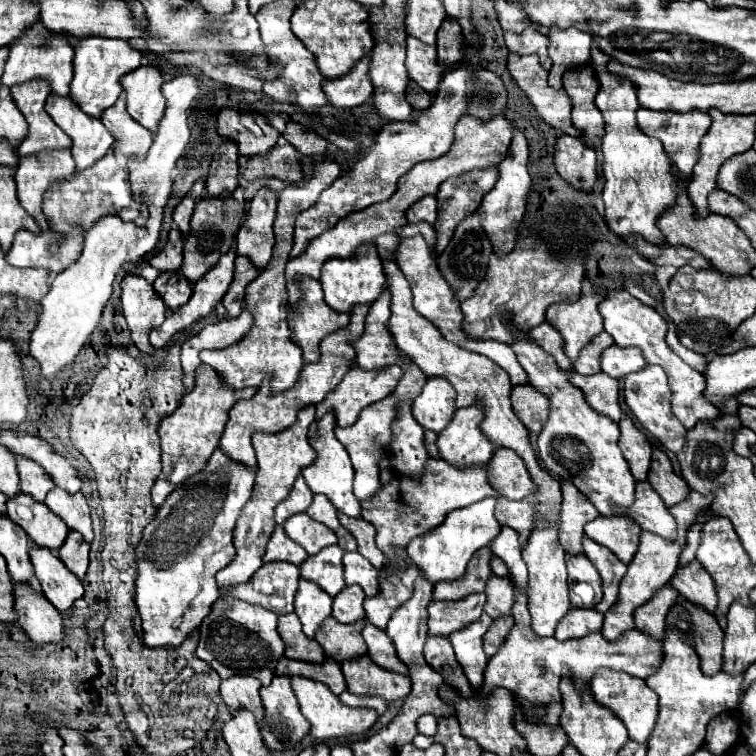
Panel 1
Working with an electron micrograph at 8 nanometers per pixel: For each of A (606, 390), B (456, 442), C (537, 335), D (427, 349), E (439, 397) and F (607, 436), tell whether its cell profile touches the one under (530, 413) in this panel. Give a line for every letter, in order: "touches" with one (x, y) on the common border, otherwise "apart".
A: apart
B: apart
C: apart
D: touches (514, 411)
E: apart
F: touches (548, 400)

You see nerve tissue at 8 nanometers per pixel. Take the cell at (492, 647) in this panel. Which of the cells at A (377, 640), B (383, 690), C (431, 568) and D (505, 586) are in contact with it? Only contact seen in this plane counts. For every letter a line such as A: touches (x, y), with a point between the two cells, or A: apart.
A: apart
B: apart
C: apart
D: touches (502, 616)

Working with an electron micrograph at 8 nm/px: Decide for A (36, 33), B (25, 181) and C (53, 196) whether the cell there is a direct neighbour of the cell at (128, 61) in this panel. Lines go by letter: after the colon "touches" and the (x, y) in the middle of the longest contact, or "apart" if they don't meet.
A: touches (72, 70)
B: apart
C: touches (110, 106)

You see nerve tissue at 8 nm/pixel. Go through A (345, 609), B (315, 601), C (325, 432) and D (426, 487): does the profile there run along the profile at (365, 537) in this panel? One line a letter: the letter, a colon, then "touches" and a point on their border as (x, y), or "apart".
A: apart
B: apart
C: touches (348, 515)
D: touches (375, 536)

